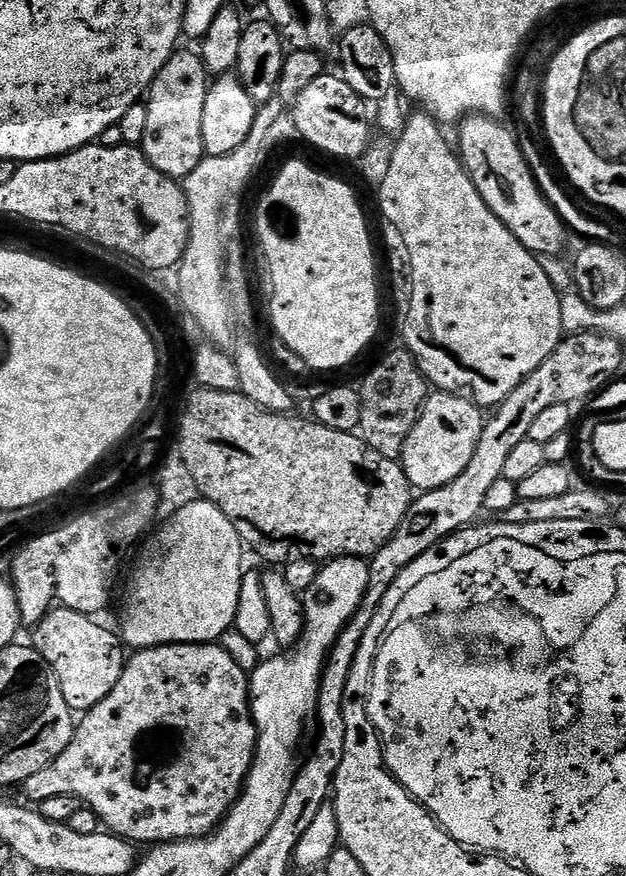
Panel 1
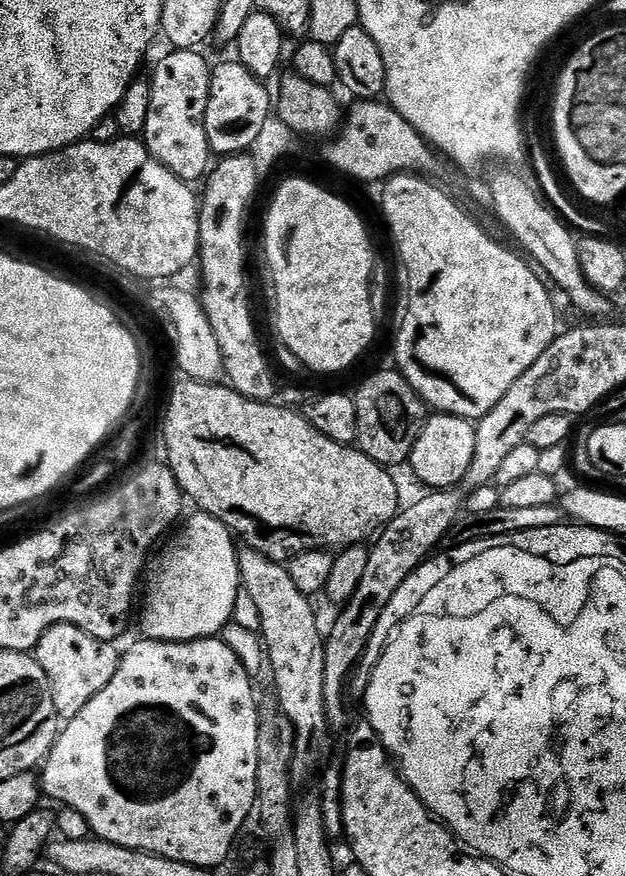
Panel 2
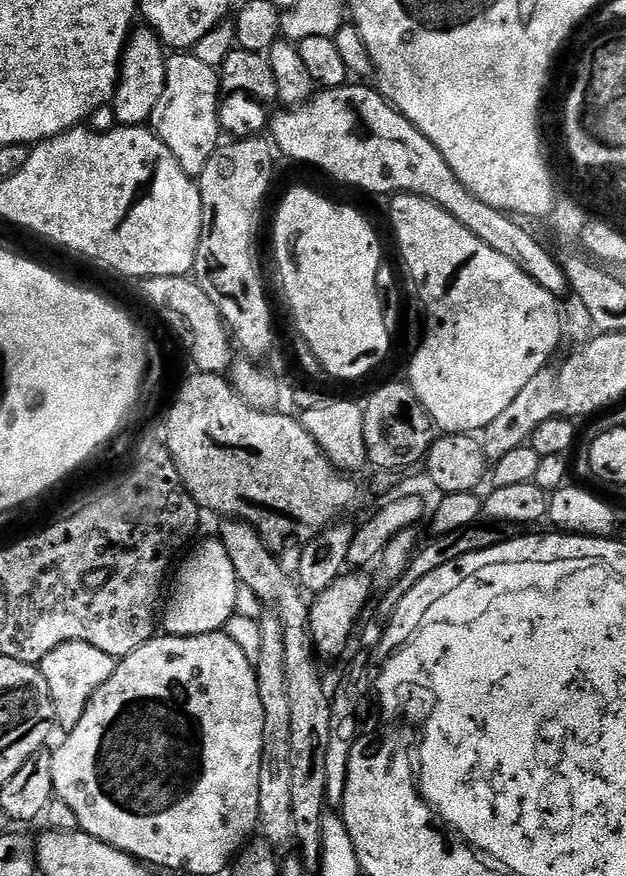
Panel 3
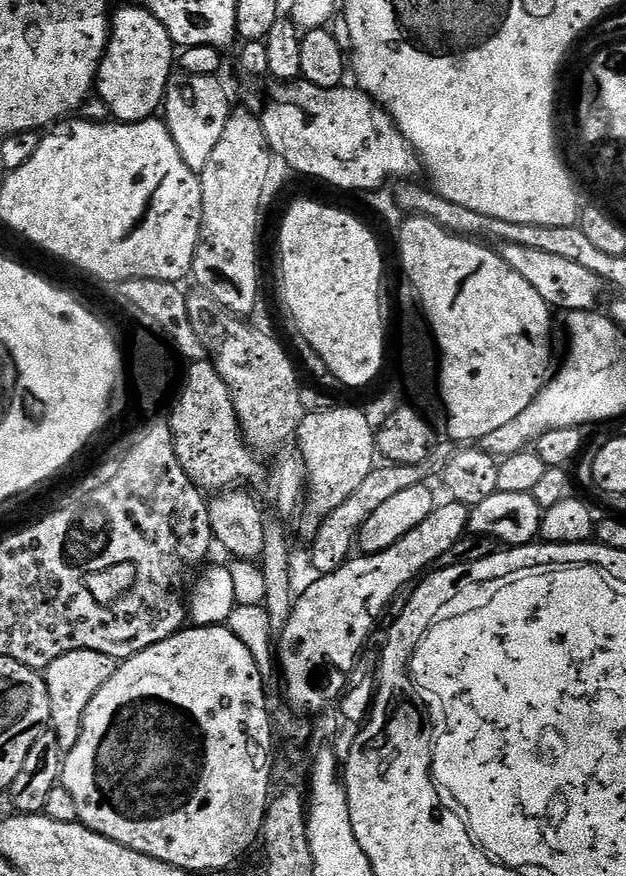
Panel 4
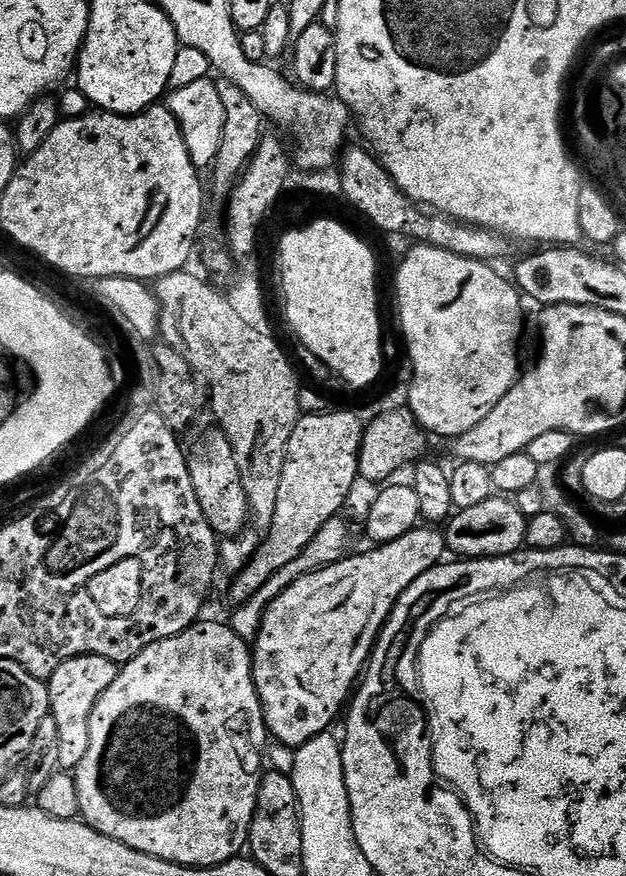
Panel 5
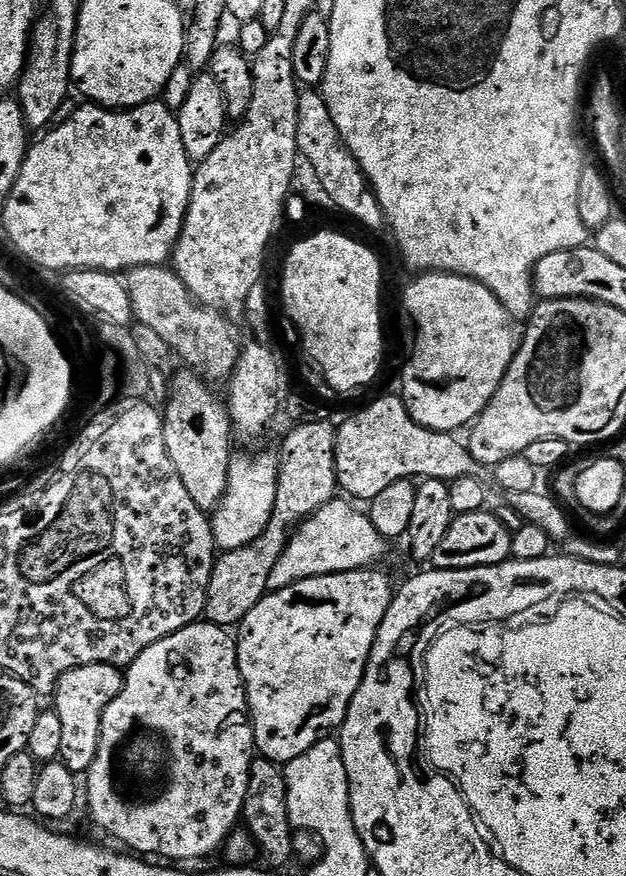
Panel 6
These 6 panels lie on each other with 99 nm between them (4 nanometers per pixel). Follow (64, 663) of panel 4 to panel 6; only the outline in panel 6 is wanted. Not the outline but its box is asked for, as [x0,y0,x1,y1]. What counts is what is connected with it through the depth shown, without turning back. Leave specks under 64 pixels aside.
[54,664,125,774]

